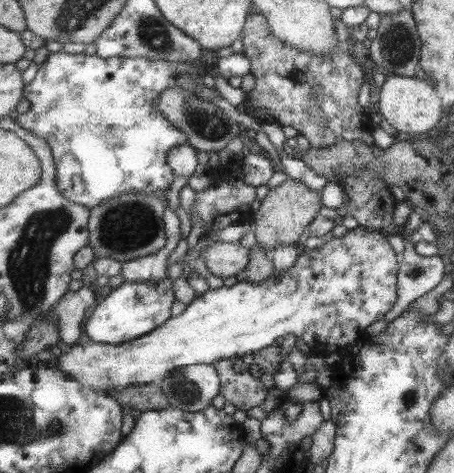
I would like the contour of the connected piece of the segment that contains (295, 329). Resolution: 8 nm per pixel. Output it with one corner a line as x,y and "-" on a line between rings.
358,226
355,227
355,229
347,230
341,237
333,236
332,239
325,241
323,245
319,245
319,247
315,247
315,249
307,250
306,252
300,250
299,257
293,262
292,266
289,266
289,269
279,270
277,271
277,276
265,278
261,283
256,284
240,281
229,287
223,285
212,290
208,289
204,291
201,295
193,298
192,302
186,305
186,308
180,315
171,317
168,322
163,323
161,327
157,327
156,330
150,331
141,338
135,338
117,345
95,343
91,340
85,342
85,345
79,345
78,343
73,344
73,347
70,347
68,352
62,353
59,356
57,370
61,370
69,378
77,380
77,383
82,384
85,388
101,392
109,388
124,388
125,386
135,384
153,384
154,386
159,386
172,370
197,364
209,365
219,362
221,359
242,358
245,354
253,354
255,351
272,346
277,337
285,337
285,335
295,336
298,342
306,343
311,350
323,351
323,353
329,354
336,353
337,349
355,343
357,337
359,337
371,323
380,321
383,319
385,313
389,312
389,308
393,305
396,298
395,286
398,266
399,258
393,252
393,249
389,247
385,236
380,232
369,231
367,228

